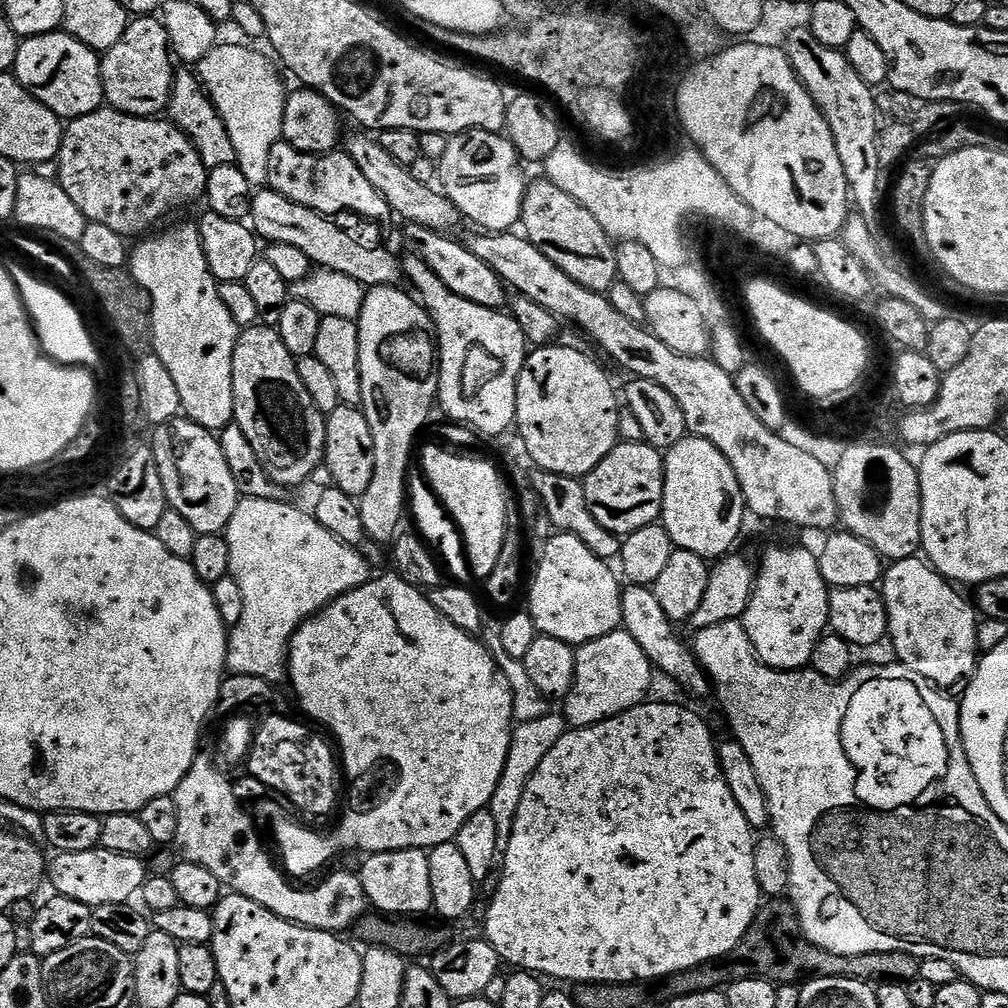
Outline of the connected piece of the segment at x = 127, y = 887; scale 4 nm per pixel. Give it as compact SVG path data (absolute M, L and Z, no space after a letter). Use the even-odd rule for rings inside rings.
M102 847L74 854L67 857L67 860L63 855L56 854L50 860L50 884L52 880L56 887L55 895L74 898L74 902L82 902L93 909L111 904L126 904L133 899L131 896L135 892L137 895L143 889L146 879L144 863L141 857L114 854ZM64 863L68 863L68 880L64 880Z

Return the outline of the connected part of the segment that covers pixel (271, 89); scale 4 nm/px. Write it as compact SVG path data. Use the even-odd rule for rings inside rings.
M217 43L198 63L198 75L200 83L204 85L217 113L221 116L222 122L225 123L231 142L234 144L235 166L240 168L242 174L246 176L246 182L251 184L253 189L260 190L268 182L270 150L282 140L286 91L284 92L284 84L280 81L279 74L272 69L271 62L262 53L251 52L250 49L243 48L243 46L248 46L240 44Z

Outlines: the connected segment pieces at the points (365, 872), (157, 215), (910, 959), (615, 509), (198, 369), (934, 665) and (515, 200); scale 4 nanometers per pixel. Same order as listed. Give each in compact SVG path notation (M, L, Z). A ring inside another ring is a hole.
M411 848L410 850L394 850L393 852L373 852L365 860L368 861L358 869L358 875L369 905L377 913L405 918L420 918L425 915L423 912L431 913L433 911L430 862L428 861L428 852L425 849Z
M101 106L97 112L79 116L76 120L67 121L60 143L60 155L54 168L60 171L58 179L62 190L70 194L70 202L74 202L78 210L82 210L88 223L110 226L114 234L125 238L143 237L155 229L152 227L167 212L172 212L191 200L203 201L209 174L190 138L170 119L128 116L107 106Z
M791 899L772 900L763 905L756 913L754 922L748 928L748 933L740 940L740 946L734 952L729 952L726 956L721 956L718 960L711 960L705 964L699 964L693 968L687 968L685 972L675 972L672 976L665 976L663 980L655 985L656 996L665 1002L677 1000L679 996L689 996L690 994L702 994L703 992L719 992L727 989L728 985L734 982L742 982L746 978L758 978L771 984L800 986L805 981L816 978L850 978L860 980L864 984L873 986L881 982L909 982L920 978L920 963L917 957L905 952L871 952L870 954L854 954L853 956L843 956L834 954L830 950L822 950L814 946L804 936L800 928L800 919L796 913L796 908L792 905Z
M617 443L593 469L591 473L583 477L586 490L586 506L590 506L590 514L606 526L618 537L626 537L634 530L642 530L642 526L650 526L661 519L664 510L664 456L661 449L653 448L651 444L625 444Z
M195 223L180 224L161 236L149 235L141 239L137 248L130 252L130 271L133 280L140 285L152 301L152 348L162 366L170 370L174 386L178 386L178 398L183 415L198 426L216 434L233 423L232 403L234 402L234 346L238 329L230 310L222 306L220 284L213 278L206 254L200 245L200 230Z
M924 558L897 560L882 577L882 595L888 615L887 639L890 644L892 640L892 648L896 651L895 659L914 670L914 674L922 674L922 678L941 690L952 690L955 684L963 685L976 674L978 612L973 601L969 597L968 601L959 591L963 592L955 583L945 580Z
M470 130L460 132L449 139L446 152L438 161L438 184L448 201L456 207L457 213L477 224L477 229L485 233L506 232L515 229L520 224L520 211L524 201L526 179L522 169L522 161L516 154L512 141L499 132L486 130Z

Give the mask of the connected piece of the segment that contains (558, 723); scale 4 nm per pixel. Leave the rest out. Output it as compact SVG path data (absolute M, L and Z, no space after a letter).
M549 712L542 718L519 723L512 731L510 750L507 751L506 766L503 767L502 777L488 807L493 815L498 829L498 850L501 854L509 848L510 834L513 832L514 818L517 816L518 805L522 802L522 794L528 785L529 778L541 765L542 758L554 748L554 743L564 736L568 724L563 715Z

